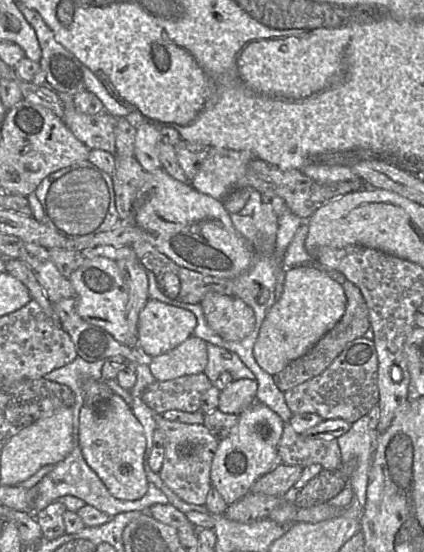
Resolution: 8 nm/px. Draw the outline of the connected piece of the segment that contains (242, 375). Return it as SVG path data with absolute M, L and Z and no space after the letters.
M207 343L206 346L208 363L203 372L212 382L212 385L224 371L230 372L233 380L255 379L254 373L242 362L236 353L212 343Z

